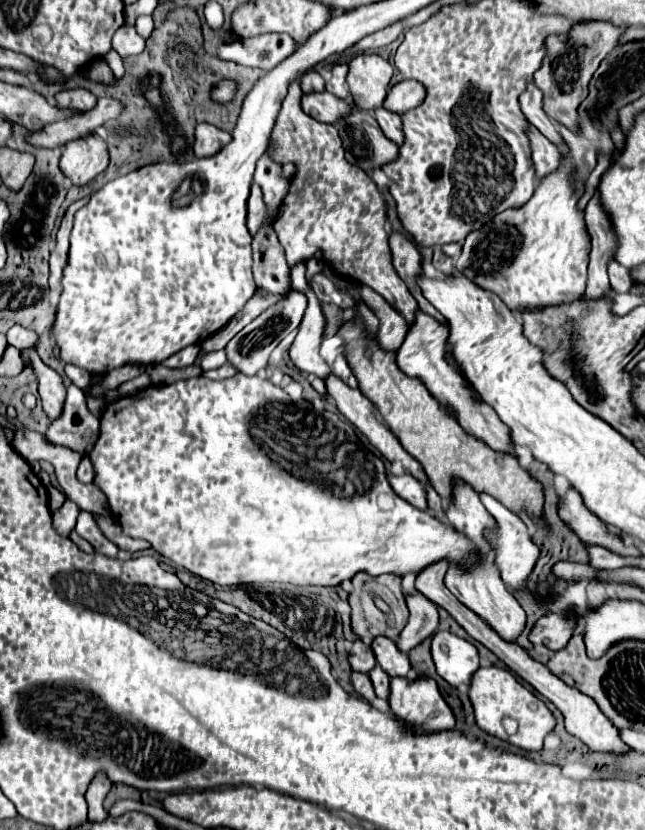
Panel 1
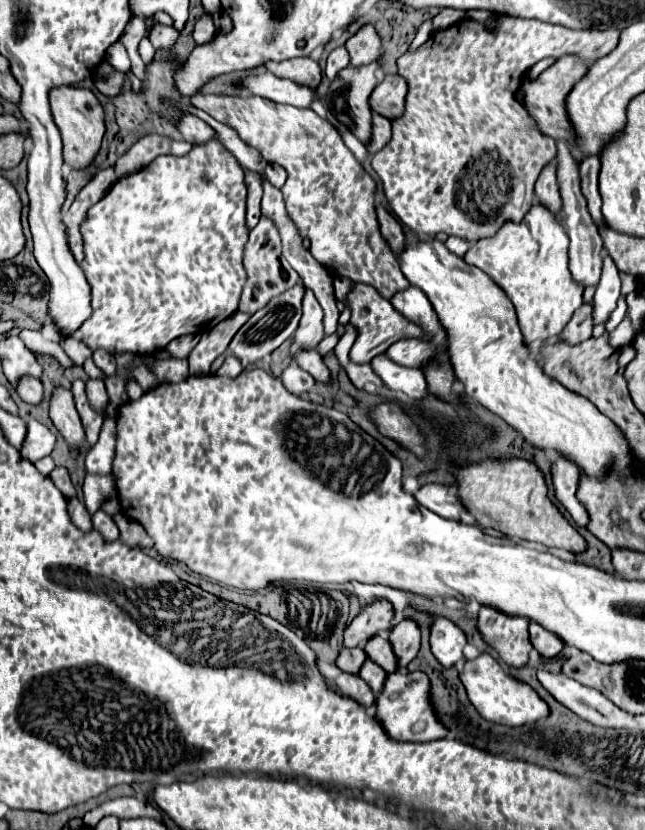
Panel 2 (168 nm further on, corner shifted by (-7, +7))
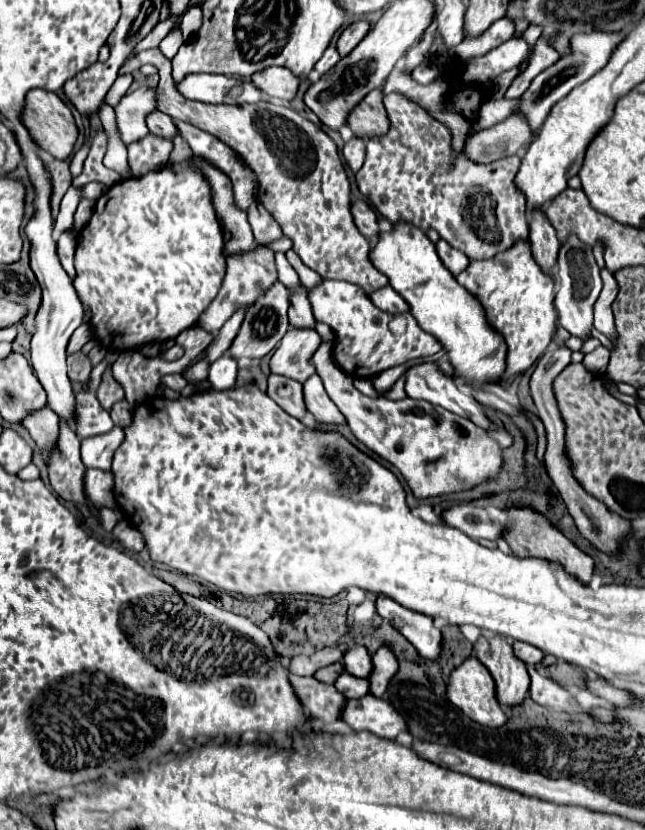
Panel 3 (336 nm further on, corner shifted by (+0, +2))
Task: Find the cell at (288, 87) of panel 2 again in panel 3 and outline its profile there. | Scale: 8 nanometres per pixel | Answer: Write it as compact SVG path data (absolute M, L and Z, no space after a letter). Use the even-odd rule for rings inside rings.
M186 75L180 83L176 83L178 93L186 99L202 101L202 103L258 103L260 91L254 89L252 83L244 83L234 77L218 77L218 75Z

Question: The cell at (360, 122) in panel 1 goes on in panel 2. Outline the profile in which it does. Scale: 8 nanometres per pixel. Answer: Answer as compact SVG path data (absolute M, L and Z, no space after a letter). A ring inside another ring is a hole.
M369 64L365 68L345 68L345 72L341 72L341 76L337 76L337 80L333 80L333 88L329 88L329 92L325 96L321 96L321 104L327 108L327 120L333 122L337 126L339 132L349 130L353 136L357 136L363 144L369 144L371 138L371 106L369 106L369 96L377 84L375 78L375 70L379 68L377 64Z

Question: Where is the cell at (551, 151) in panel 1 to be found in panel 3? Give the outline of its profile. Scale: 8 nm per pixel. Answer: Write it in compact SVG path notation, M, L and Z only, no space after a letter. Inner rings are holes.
M544 211L530 213L530 237L528 239L530 239L530 249L532 249L534 261L540 265L542 273L552 277L560 243L556 239L554 227L546 221Z

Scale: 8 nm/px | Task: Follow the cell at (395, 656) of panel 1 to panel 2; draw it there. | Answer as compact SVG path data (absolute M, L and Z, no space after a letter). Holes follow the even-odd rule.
M373 636L373 640L367 642L365 652L367 652L369 660L377 662L377 664L379 664L383 670L387 670L389 674L399 670L399 668L397 668L397 656L395 656L395 652L393 652L389 640L385 640L385 638L381 638L381 636Z

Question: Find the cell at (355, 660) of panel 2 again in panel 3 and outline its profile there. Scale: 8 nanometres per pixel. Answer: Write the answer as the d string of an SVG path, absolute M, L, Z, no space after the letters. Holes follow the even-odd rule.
M332 663L332 665L328 665L328 667L318 669L318 671L314 673L314 677L316 677L318 681L322 681L322 683L334 683L336 677L338 677L342 671L344 671L344 665L342 665L342 663Z

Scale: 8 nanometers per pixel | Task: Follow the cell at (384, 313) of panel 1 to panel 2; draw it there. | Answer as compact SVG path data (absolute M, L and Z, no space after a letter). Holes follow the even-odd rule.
M401 338L397 342L393 342L387 352L385 352L395 364L401 366L413 366L419 368L423 362L429 362L429 356L435 354L433 346L429 346L427 342L421 342L417 338Z

